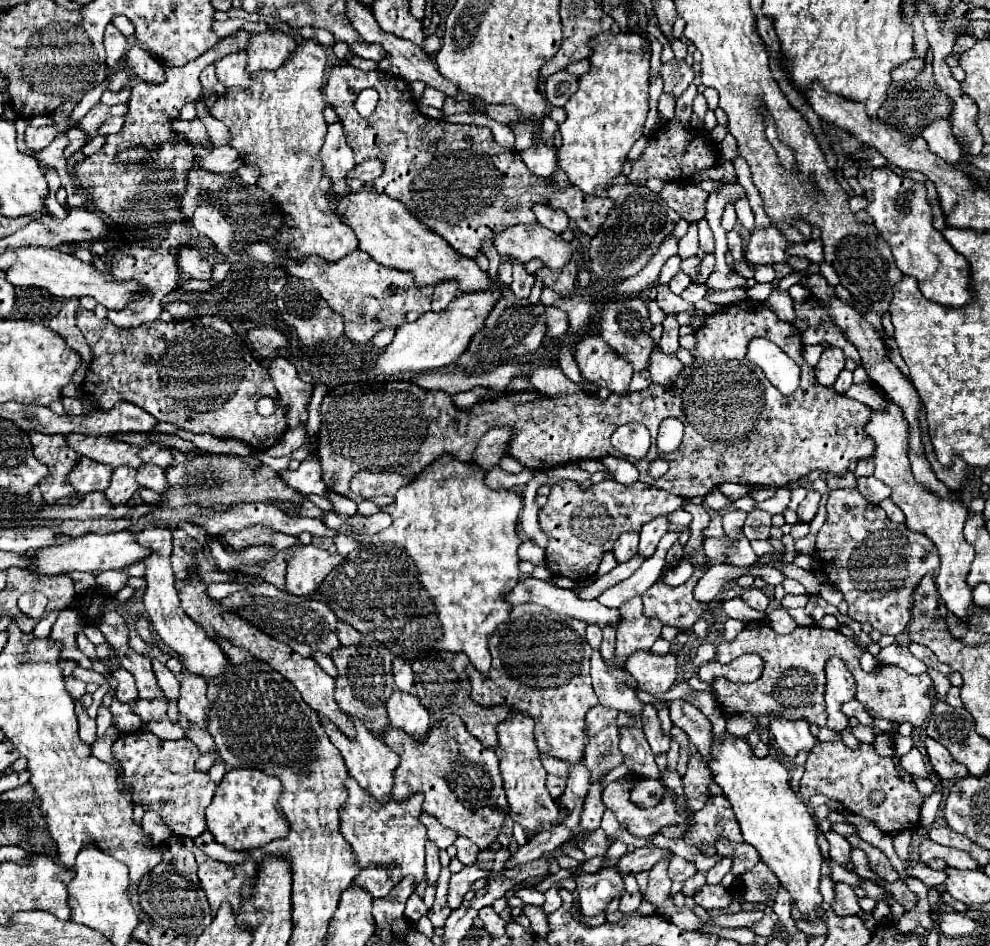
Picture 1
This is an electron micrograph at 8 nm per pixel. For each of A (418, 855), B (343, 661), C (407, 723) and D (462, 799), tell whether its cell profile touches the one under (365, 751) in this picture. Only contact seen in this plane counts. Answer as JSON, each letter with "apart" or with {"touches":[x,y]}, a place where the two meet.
{"A":{"touches":[369,792]},"B":{"touches":[366,727]},"C":"apart","D":{"touches":[396,767]}}

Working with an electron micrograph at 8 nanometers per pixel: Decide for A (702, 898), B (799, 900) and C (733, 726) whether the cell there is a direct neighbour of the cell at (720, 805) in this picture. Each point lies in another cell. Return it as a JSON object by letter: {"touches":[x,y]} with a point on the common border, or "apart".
{"A":"apart","B":{"touches":[735,816]},"C":"apart"}

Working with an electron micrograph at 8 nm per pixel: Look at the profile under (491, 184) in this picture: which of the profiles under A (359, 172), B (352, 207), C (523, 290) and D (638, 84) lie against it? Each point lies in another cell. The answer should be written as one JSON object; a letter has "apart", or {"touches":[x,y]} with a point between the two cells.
{"A":{"touches":[374,158]},"B":{"touches":[421,222]},"C":"apart","D":{"touches":[580,189]}}

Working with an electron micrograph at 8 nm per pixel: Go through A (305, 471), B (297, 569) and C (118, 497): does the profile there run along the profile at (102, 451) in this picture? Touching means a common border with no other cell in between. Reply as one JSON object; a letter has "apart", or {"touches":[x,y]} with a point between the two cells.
{"A":"apart","B":"apart","C":{"touches":[127,467]}}

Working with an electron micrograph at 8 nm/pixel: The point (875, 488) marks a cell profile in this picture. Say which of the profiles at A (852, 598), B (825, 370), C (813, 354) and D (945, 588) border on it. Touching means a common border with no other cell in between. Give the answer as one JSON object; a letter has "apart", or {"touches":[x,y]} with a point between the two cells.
{"A":{"touches":[865,498]},"B":"apart","C":"apart","D":{"touches":[884,484]}}

